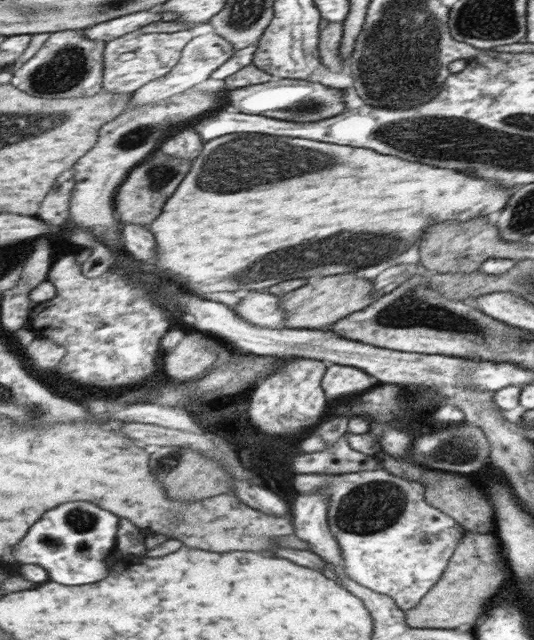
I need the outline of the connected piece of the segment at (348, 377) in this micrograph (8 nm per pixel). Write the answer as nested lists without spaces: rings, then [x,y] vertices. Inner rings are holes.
[[[333,364],[327,368],[326,376],[322,380],[327,400],[337,400],[345,396],[359,394],[371,386],[377,385],[377,378],[360,370],[348,366]]]

